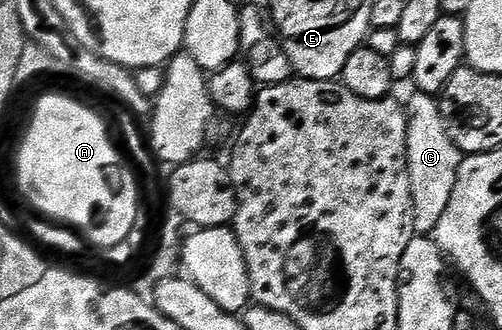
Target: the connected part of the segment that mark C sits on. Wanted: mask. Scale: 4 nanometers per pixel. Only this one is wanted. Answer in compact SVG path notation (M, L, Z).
M414 93L410 103L405 104L408 121L408 177L412 185L414 206L414 233L418 237L433 236L444 209L456 189L456 173L464 158L460 148L448 137L439 100L432 95Z

